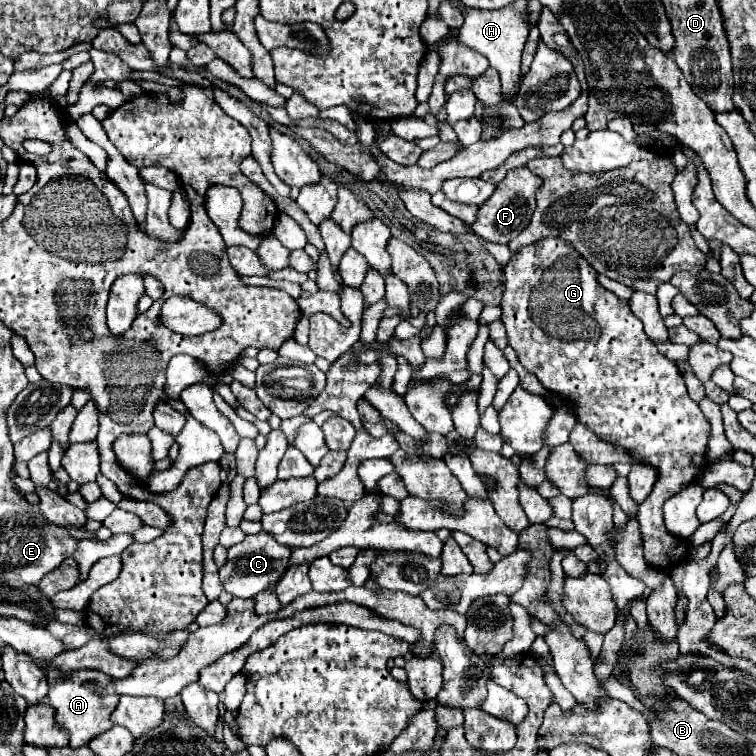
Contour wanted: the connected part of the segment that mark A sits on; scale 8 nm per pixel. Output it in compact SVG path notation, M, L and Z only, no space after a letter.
M46 666L46 678L50 680L48 702L56 710L56 720L70 732L70 746L86 746L94 736L112 728L110 714L118 704L116 690L112 688L112 676L100 670L80 670L72 674L62 674L58 668Z

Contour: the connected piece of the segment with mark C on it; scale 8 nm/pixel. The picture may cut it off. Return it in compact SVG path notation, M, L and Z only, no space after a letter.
M260 532L260 534L254 534L254 536L246 536L242 542L238 542L236 546L228 548L228 556L226 556L228 562L218 570L222 586L232 596L254 598L256 594L260 594L262 590L270 588L280 578L280 574L284 572L284 568L288 564L288 556L290 556L290 548L278 544L266 532Z

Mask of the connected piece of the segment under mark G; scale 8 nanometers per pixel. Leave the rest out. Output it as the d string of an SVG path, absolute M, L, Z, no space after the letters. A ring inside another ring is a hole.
M544 238L540 240L540 244L532 244L532 248L520 248L520 252L516 252L516 256L512 256L508 260L508 264L504 266L504 298L502 298L502 322L506 324L506 330L508 330L508 344L518 352L518 358L522 362L522 366L534 374L546 390L552 390L556 394L560 394L564 400L568 402L574 402L574 414L578 418L578 422L586 424L588 428L592 428L600 438L612 442L612 444L620 444L624 446L626 450L630 450L630 454L634 456L634 462L644 462L644 464L650 464L654 468L658 468L658 480L654 484L654 490L652 494L640 504L640 510L638 510L638 522L640 522L640 530L642 530L642 538L644 538L644 558L650 566L654 568L674 568L676 564L684 562L686 554L688 554L688 542L686 540L680 540L676 536L672 536L666 526L664 526L664 520L662 520L662 504L672 496L676 494L680 488L692 484L698 480L698 474L702 474L704 470L704 452L706 452L706 440L708 440L708 432L710 432L710 426L706 422L706 418L702 416L698 404L694 400L688 398L688 392L686 392L686 386L684 386L684 378L682 374L678 372L676 364L672 360L668 360L666 356L660 356L660 352L656 352L656 344L648 340L646 332L644 332L644 326L640 322L640 318L634 316L634 312L630 310L630 304L626 300L620 300L618 296L614 296L612 292L608 292L604 286L600 286L598 282L598 272L584 260L584 256L580 256L580 252L576 252L566 240L556 240L556 238Z

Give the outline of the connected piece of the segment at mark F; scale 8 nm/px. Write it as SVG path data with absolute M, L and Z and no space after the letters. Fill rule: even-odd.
M528 168L508 170L504 180L500 180L500 184L496 184L494 194L484 204L480 204L476 222L470 226L470 230L488 242L508 244L528 226L528 220L532 218L532 212L536 208L534 194L540 184L542 184L542 180L536 174L532 174Z

